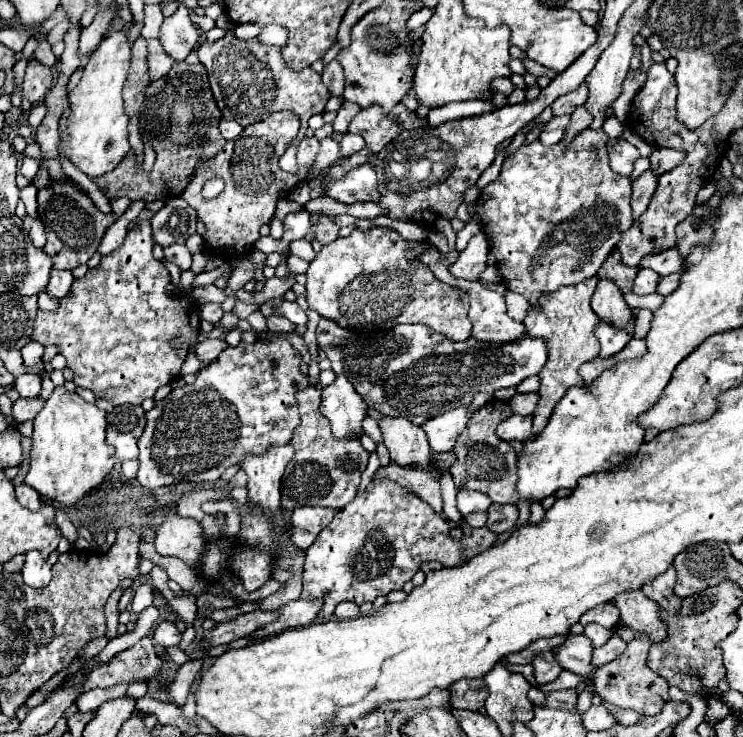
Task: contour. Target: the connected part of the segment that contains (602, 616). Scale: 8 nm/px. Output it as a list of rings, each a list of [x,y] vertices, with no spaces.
[[[608,602],[608,604],[600,604],[600,606],[596,606],[596,608],[588,610],[588,612],[584,612],[582,618],[580,618],[580,622],[582,622],[582,624],[598,622],[598,624],[602,624],[602,626],[612,628],[612,626],[616,626],[618,618],[620,618],[618,608],[616,608],[612,602]]]

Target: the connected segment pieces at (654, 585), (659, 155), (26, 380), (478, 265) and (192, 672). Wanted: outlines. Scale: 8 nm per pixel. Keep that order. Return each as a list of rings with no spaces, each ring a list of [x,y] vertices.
[[[670,566],[664,574],[650,580],[650,584],[644,584],[642,592],[650,600],[658,602],[662,608],[666,608],[670,612],[676,612],[680,608],[682,600],[674,594],[674,584],[676,584],[676,570],[674,570],[674,566]]]
[[[654,148],[654,152],[650,154],[650,166],[656,174],[664,174],[676,168],[678,164],[682,164],[682,160],[684,160],[684,152],[674,148]]]
[[[22,374],[14,380],[14,390],[22,396],[22,398],[36,398],[40,394],[40,378],[36,374]]]
[[[484,232],[472,236],[466,250],[460,252],[460,258],[450,266],[450,274],[464,280],[478,280],[480,272],[486,268],[486,256],[490,252],[488,238]]]
[[[188,660],[186,664],[180,666],[174,682],[172,682],[170,688],[168,688],[168,700],[170,700],[172,704],[182,706],[182,704],[186,702],[186,696],[188,696],[188,692],[190,692],[190,686],[192,686],[194,678],[198,676],[200,668],[202,668],[202,662],[200,662],[200,660]]]

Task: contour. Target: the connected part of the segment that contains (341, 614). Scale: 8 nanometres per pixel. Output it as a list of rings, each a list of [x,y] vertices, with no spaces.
[[[340,602],[340,604],[336,606],[334,616],[336,616],[336,618],[340,618],[340,620],[356,618],[356,616],[360,616],[360,608],[358,608],[356,604],[352,604],[352,602]]]

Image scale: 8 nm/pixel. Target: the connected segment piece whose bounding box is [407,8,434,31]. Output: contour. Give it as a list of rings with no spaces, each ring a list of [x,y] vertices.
[[[424,8],[414,13],[407,22],[407,28],[414,31],[421,25],[425,24],[434,13],[434,8]]]

